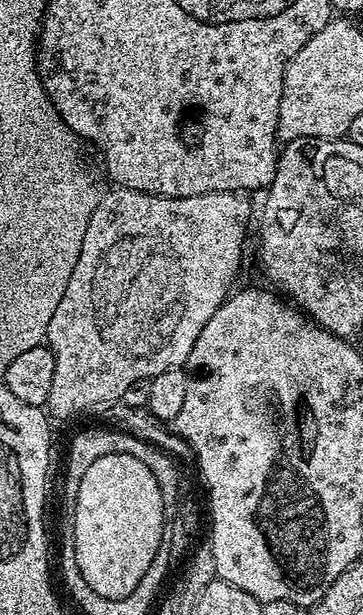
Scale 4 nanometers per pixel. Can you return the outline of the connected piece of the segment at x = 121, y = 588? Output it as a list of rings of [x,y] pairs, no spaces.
[[[128,455],[98,457],[90,463],[78,488],[76,512],[70,519],[70,536],[76,550],[78,569],[82,577],[86,577],[86,585],[90,585],[90,589],[103,599],[125,599],[134,593],[134,585],[142,581],[158,551],[163,523],[162,493],[159,492],[158,481],[146,465]]]

